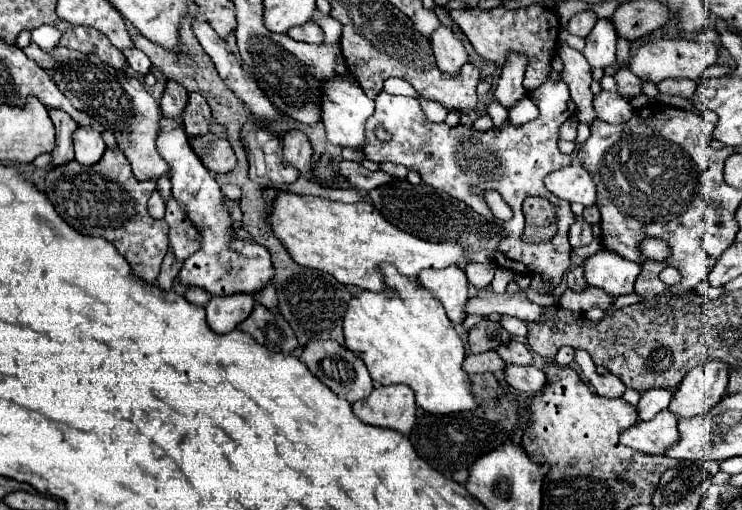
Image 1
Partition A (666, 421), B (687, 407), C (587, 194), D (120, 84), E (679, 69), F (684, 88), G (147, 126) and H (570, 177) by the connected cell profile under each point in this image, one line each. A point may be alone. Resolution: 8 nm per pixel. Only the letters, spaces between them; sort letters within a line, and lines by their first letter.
A
B
C H
D G
E
F

